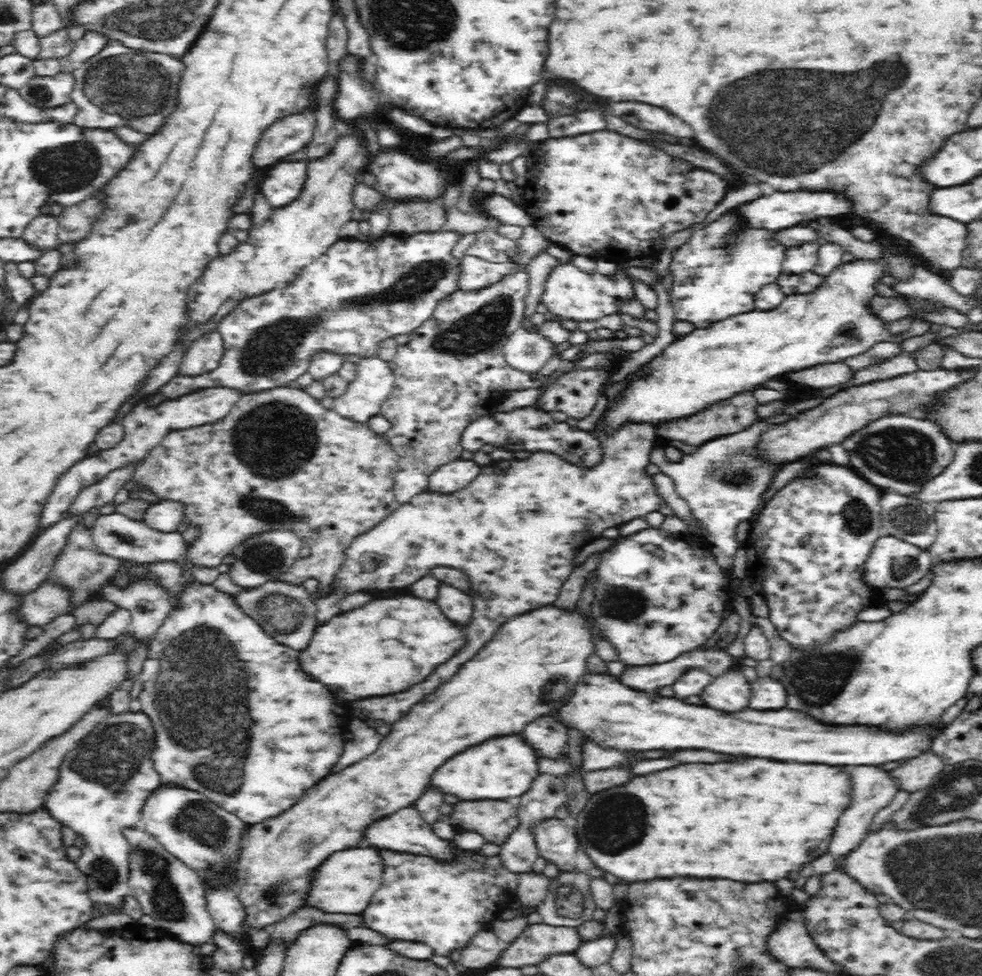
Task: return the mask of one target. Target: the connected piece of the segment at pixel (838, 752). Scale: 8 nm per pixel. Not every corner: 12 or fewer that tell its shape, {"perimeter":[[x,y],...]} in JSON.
{"perimeter":[[586,676],[556,714],[606,748],[828,766],[920,756],[928,730],[720,712]]}

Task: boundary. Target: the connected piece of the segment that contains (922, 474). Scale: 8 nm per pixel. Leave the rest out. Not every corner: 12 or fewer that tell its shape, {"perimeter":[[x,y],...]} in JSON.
{"perimeter":[[884,416],[840,446],[883,491],[916,496],[954,460],[950,440]]}

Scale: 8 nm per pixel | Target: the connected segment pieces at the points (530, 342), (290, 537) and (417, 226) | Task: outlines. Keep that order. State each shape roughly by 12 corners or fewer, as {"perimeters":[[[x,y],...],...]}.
{"perimeters":[[[517,328],[502,347],[506,362],[536,373],[555,344],[535,328]],[[291,530],[258,532],[232,550],[230,578],[256,589],[280,580],[305,542]],[[396,202],[389,231],[436,232],[446,222],[440,202]]]}

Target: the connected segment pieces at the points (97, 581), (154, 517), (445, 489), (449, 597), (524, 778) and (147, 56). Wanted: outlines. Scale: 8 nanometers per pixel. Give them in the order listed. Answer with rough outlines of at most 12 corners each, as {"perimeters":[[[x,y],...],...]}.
{"perimeters":[[[82,521],[48,581],[70,586],[74,602],[103,590],[122,560],[104,554]],[[181,500],[152,503],[143,522],[174,532],[185,520]],[[456,459],[429,476],[434,492],[453,493],[472,483],[482,466]],[[445,583],[436,604],[448,620],[469,624],[474,616],[470,594]],[[500,736],[446,760],[430,786],[460,800],[517,801],[534,750]],[[107,39],[73,66],[73,123],[152,135],[182,61]]]}

